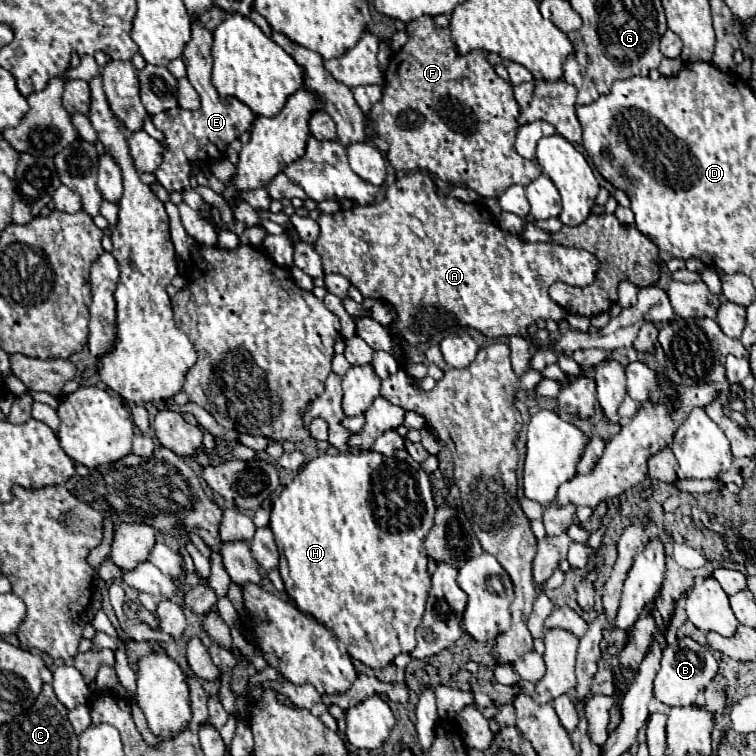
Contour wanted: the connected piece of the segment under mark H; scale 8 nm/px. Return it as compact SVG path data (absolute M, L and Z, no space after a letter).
M375 450L367 452L337 452L337 454L321 454L315 460L311 460L297 476L295 480L283 488L283 492L275 498L273 510L271 510L271 530L281 554L279 560L279 572L285 582L285 590L289 598L295 602L295 606L313 616L317 622L325 624L347 648L349 656L355 660L361 660L363 664L371 666L373 670L381 670L393 662L393 658L401 652L409 652L415 646L415 628L421 622L421 616L425 612L425 600L431 590L431 576L427 572L427 552L423 546L425 536L429 534L433 526L435 516L435 502L431 494L431 482L425 470L419 462L415 462L407 450L397 450L397 456L383 456Z

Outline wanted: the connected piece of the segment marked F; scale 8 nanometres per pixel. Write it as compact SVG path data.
M431 16L407 22L405 30L409 42L401 52L391 56L385 70L383 98L371 108L375 132L389 144L387 160L391 166L403 172L427 172L441 182L463 184L483 198L499 198L509 186L527 186L539 178L541 166L515 152L519 106L513 98L513 86L495 74L493 66L483 60L481 52L459 56L453 48L449 28L443 30L435 26Z

